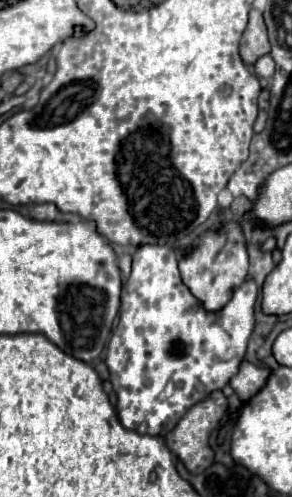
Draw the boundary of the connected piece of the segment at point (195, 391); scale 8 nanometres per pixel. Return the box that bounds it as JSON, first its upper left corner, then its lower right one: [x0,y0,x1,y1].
[106,245,258,435]

